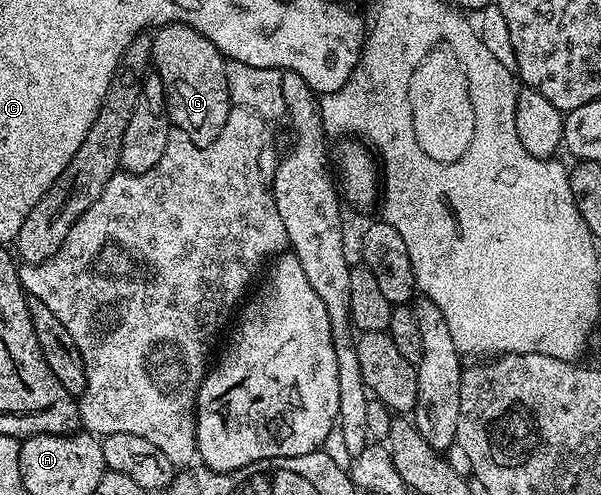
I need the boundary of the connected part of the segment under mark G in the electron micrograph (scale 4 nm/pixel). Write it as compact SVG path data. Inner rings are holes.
M165 24L163 28L155 29L152 36L151 67L162 78L164 104L168 108L171 127L181 128L195 144L213 144L218 134L222 134L222 126L226 126L226 118L234 107L230 90L227 88L226 57L216 49L214 42L210 42L210 38L185 24Z

